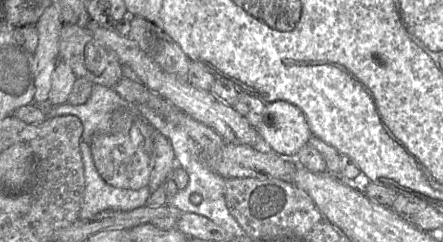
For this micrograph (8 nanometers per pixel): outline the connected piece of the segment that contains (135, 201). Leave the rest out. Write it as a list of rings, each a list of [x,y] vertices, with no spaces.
[[[87,139],[80,143],[85,172],[85,190],[80,220],[91,220],[105,211],[133,211],[146,206],[151,195],[148,187],[119,189],[107,184],[98,173]]]

